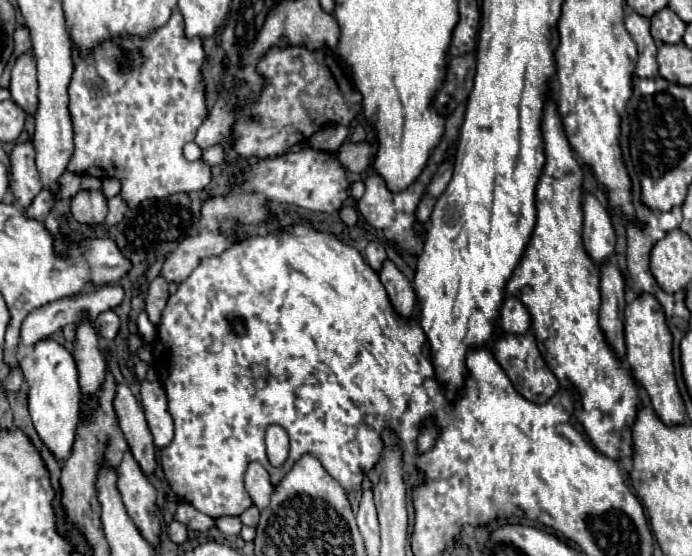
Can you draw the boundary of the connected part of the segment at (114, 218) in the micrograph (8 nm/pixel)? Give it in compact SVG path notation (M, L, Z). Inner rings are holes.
M114 196L108 200L108 216L106 216L106 226L116 226L122 218L124 218L124 212L128 210L126 202L120 198L120 196Z

